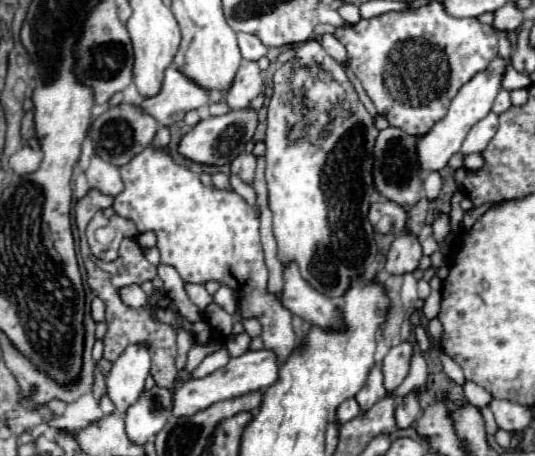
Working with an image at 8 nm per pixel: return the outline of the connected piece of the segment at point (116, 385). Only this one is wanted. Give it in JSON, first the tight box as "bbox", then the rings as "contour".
{"bbox":[107,345,151,411],"contour":[[[129,345],[121,357],[113,363],[107,377],[107,395],[119,411],[127,411],[145,387],[145,379],[151,371],[149,351],[141,345]]]}

